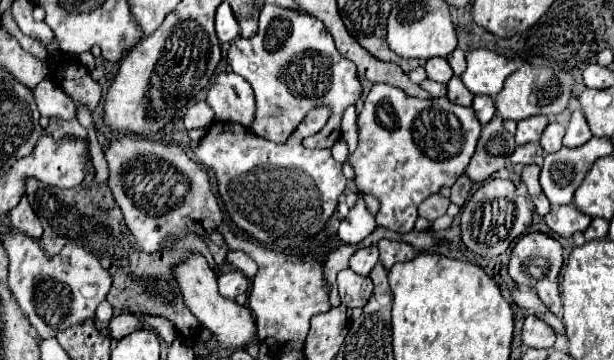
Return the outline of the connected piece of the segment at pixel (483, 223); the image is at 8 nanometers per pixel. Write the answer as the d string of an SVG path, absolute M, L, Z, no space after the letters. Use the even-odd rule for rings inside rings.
M494 178L482 184L470 196L470 200L462 206L460 216L462 216L460 222L462 242L466 244L466 248L480 256L500 256L532 224L532 206L526 200L526 196L520 196L516 192L516 186L510 180Z

